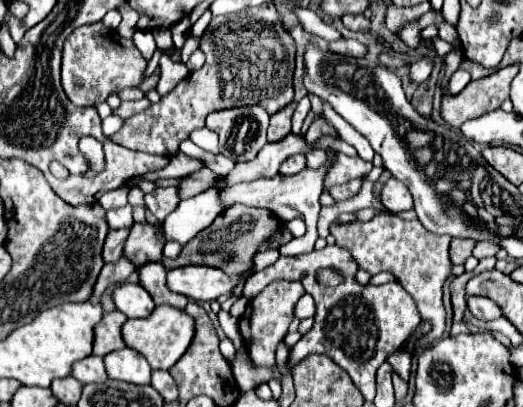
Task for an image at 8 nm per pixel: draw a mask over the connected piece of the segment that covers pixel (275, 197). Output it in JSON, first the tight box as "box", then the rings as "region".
{"box":[219,150,337,256],"region":[[[327,150],[327,160],[321,168],[305,168],[293,176],[273,176],[273,178],[267,178],[267,180],[255,180],[255,182],[241,182],[241,184],[235,184],[235,186],[229,186],[225,190],[219,192],[219,200],[221,200],[221,206],[223,210],[235,206],[235,204],[247,204],[247,206],[253,206],[253,208],[267,208],[267,210],[273,210],[279,218],[303,218],[309,232],[305,234],[305,240],[289,240],[287,244],[283,244],[283,248],[279,248],[279,252],[283,256],[289,256],[289,254],[307,254],[313,250],[313,244],[317,240],[317,218],[319,218],[319,210],[321,210],[321,204],[319,204],[319,196],[323,192],[323,182],[325,182],[325,176],[329,172],[329,168],[333,166],[335,162],[335,156],[337,152],[333,150]]]}

